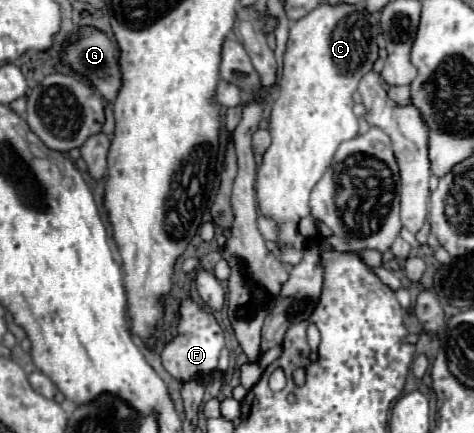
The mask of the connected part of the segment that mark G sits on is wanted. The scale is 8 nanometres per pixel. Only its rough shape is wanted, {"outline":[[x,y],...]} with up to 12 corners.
{"outline":[[93,28],[61,58],[107,102],[121,86],[117,44]]}

